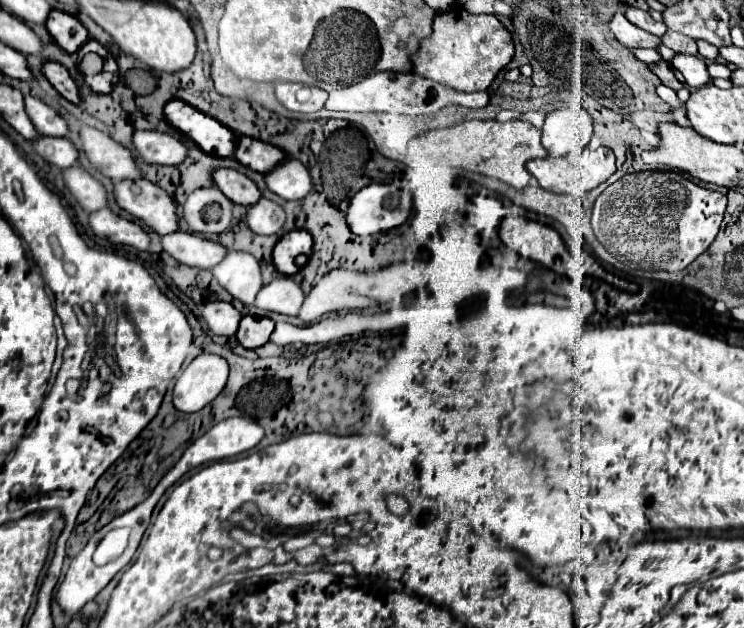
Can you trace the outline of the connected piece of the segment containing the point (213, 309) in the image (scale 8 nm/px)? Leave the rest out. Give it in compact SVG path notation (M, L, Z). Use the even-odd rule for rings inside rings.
M207 302L203 306L203 320L213 334L233 336L239 326L241 312L237 312L229 302Z

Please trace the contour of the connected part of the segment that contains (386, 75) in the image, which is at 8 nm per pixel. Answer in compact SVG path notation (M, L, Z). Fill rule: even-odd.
M379 72L367 76L365 80L333 90L325 104L327 110L343 110L343 112L401 112L401 114L433 114L447 104L459 104L467 108L483 108L489 104L487 92L455 92L447 90L439 82L431 82L427 78L419 78L419 74L395 74L395 72Z

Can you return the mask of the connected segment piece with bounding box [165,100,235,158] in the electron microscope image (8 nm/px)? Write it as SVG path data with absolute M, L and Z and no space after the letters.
M171 100L165 104L165 116L167 120L185 132L203 152L227 158L235 152L235 134L215 122L215 118L209 118L207 114L195 110L187 102Z

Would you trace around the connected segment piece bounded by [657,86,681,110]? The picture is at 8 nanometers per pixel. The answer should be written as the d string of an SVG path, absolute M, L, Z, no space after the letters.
M659 86L659 88L657 88L657 94L659 94L673 110L679 110L679 108L681 108L681 100L677 98L675 90L671 90L671 88L667 88L667 86Z

